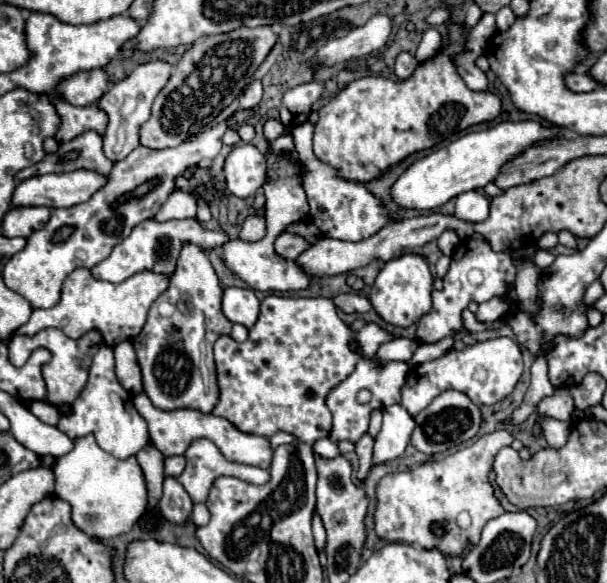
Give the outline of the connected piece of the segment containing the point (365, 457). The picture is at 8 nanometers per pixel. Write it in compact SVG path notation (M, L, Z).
M364 435L358 443L356 443L356 453L360 457L360 467L358 467L358 479L364 479L370 465L372 465L372 437L370 435Z

